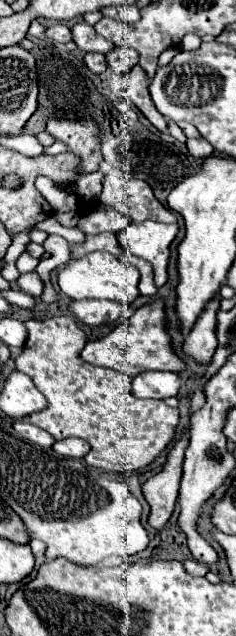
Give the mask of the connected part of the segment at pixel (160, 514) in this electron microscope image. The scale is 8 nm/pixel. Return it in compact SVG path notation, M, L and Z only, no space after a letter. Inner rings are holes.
M189 427L181 433L181 439L171 445L161 473L149 477L141 487L143 497L147 499L147 503L151 507L147 521L157 531L161 531L165 527L165 523L169 521L169 517L175 509L179 479L181 479L181 465L183 465L187 445L189 445Z

